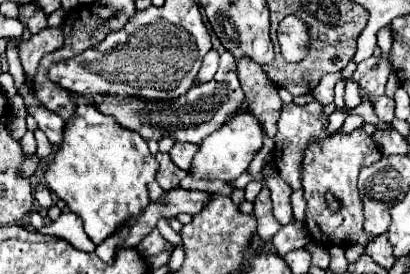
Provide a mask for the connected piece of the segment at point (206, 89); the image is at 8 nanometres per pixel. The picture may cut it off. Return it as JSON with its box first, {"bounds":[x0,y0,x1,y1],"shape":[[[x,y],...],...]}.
{"bounds":[98,51,244,143],"shape":[[[224,51],[220,55],[220,67],[212,81],[204,85],[194,85],[186,95],[180,99],[172,99],[168,103],[140,103],[134,99],[134,103],[124,103],[122,99],[112,99],[110,95],[104,97],[104,101],[98,105],[98,109],[106,115],[112,115],[118,119],[120,125],[140,133],[144,139],[162,139],[172,137],[174,141],[188,141],[188,143],[202,143],[204,137],[208,137],[212,131],[216,131],[230,115],[234,115],[244,103],[244,91],[240,87],[238,75],[236,75],[236,61],[234,55]]]}

